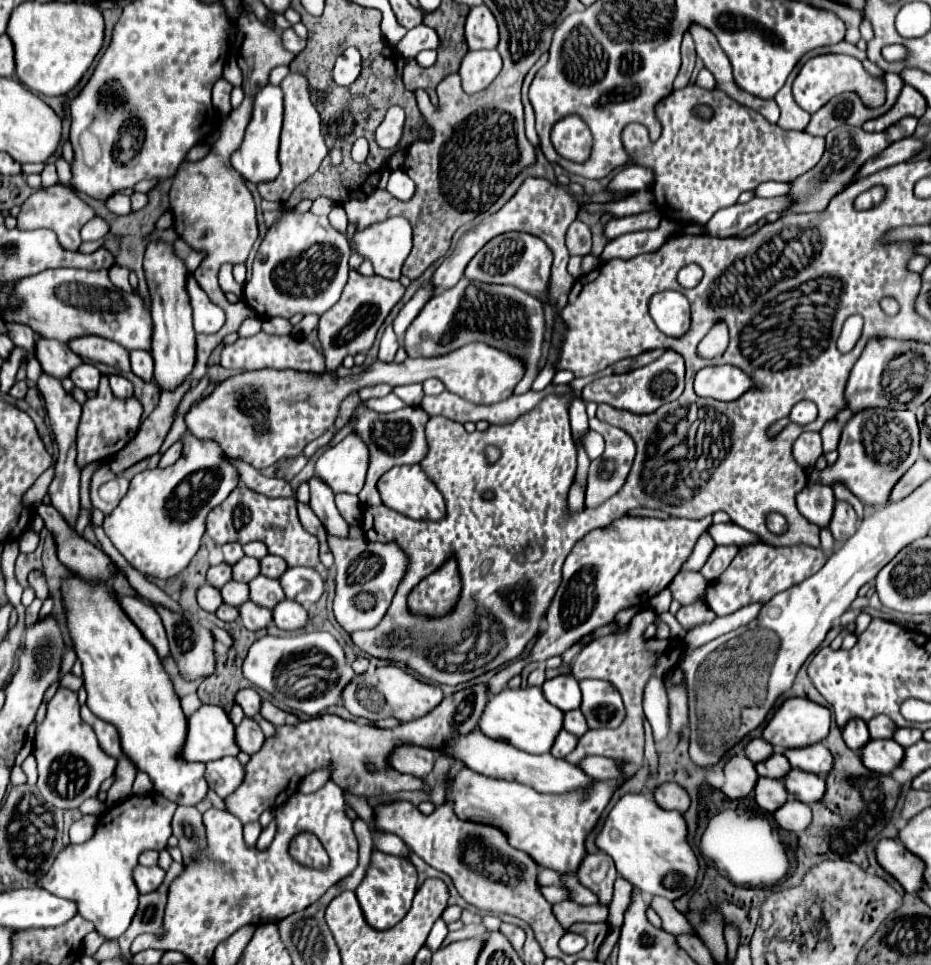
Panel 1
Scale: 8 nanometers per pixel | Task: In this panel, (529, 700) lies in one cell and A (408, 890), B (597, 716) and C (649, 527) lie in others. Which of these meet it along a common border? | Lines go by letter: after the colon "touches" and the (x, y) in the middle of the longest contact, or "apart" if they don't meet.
A: apart
B: apart
C: touches (499, 692)

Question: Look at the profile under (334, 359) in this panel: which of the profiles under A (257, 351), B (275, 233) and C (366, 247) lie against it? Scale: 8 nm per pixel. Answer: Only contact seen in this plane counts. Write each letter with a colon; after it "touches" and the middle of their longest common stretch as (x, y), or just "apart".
A: touches (324, 360)
B: touches (340, 295)
C: touches (386, 277)

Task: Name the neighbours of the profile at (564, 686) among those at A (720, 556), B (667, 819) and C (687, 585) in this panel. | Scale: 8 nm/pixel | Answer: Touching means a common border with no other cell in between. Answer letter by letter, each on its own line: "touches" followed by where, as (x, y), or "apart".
A: apart
B: apart
C: apart

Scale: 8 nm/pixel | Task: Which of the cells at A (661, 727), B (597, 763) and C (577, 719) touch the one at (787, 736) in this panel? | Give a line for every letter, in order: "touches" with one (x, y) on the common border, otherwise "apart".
A: apart
B: apart
C: apart

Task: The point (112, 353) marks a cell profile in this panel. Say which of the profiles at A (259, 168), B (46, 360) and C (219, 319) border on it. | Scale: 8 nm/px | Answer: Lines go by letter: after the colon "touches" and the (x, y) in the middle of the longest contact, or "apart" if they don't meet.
A: apart
B: touches (74, 351)
C: apart

